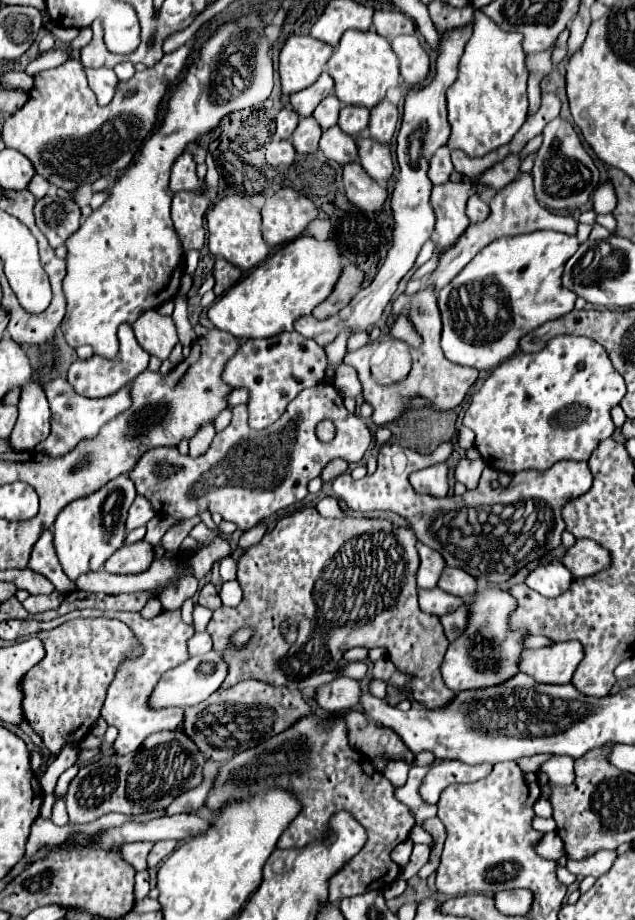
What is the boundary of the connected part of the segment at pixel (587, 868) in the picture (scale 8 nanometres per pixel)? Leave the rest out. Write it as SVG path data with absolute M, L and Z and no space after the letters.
M599 851L595 857L587 857L587 859L580 861L567 861L565 867L571 873L575 873L575 875L583 875L583 877L593 875L593 877L599 877L599 875L609 871L609 867L615 861L615 857L617 857L615 851Z

